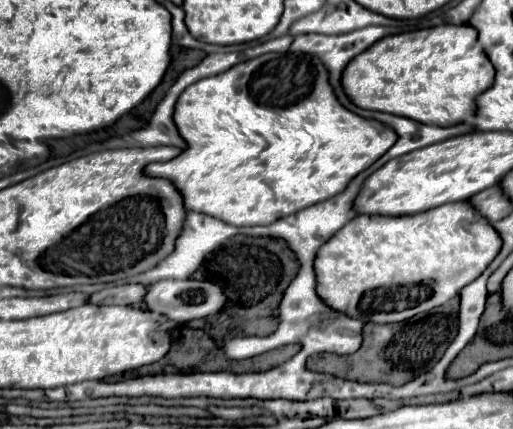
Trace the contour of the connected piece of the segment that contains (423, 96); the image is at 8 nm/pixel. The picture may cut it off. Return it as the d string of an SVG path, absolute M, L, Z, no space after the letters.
M442 24L424 30L412 30L402 34L386 36L366 48L362 54L354 56L354 62L344 68L342 86L346 96L364 110L390 112L396 116L406 116L434 126L454 126L466 122L474 112L474 100L482 90L490 88L494 82L494 68L480 48L478 34L470 24L452 26Z

